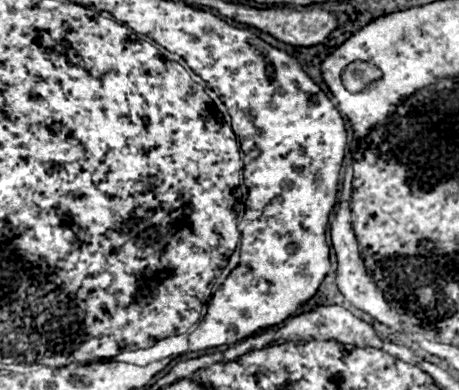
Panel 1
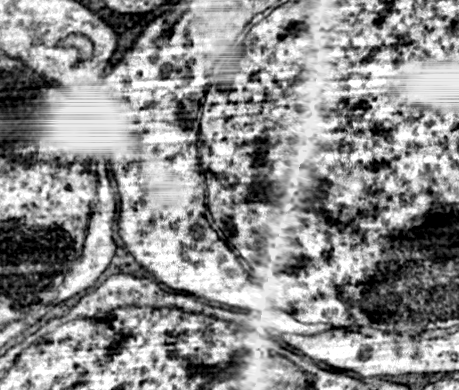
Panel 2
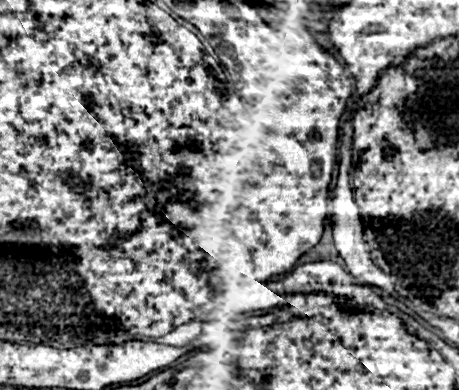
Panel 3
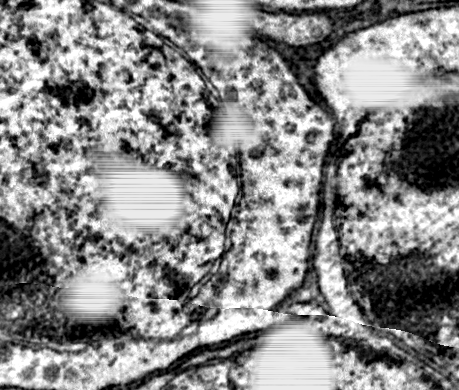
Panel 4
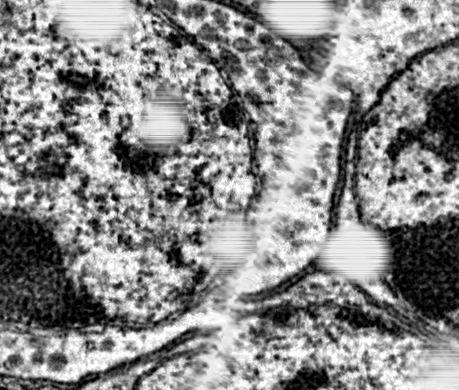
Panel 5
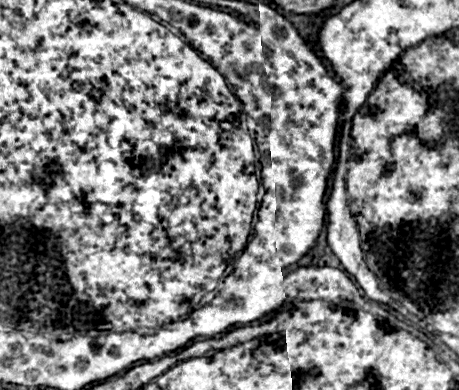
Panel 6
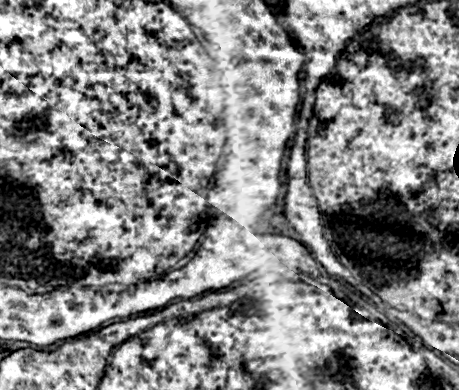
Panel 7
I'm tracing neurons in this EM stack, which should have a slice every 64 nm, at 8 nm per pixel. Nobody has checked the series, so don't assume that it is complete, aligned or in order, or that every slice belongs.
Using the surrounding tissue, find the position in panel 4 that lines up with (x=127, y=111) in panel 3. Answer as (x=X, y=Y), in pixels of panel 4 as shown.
(x=120, y=134)

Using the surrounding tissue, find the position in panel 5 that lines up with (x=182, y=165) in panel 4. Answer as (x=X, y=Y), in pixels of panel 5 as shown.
(x=200, y=153)

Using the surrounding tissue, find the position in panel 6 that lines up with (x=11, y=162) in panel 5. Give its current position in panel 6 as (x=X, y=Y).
(x=16, y=169)

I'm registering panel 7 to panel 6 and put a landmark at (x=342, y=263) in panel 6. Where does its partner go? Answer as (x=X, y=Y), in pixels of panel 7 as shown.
(x=301, y=232)

